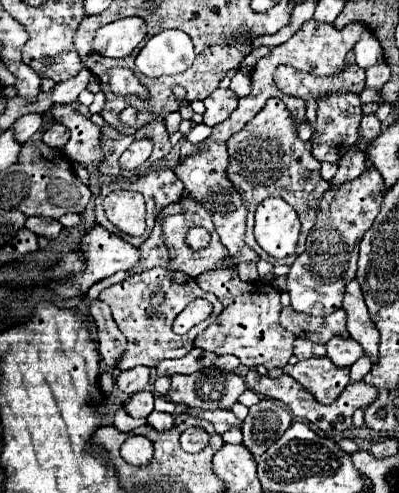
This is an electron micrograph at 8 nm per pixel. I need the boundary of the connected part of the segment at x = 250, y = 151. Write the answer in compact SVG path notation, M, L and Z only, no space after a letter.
M269 99L267 105L239 131L239 135L233 135L227 141L227 149L231 153L231 163L229 163L229 179L239 187L243 195L243 203L247 203L247 233L245 233L245 243L251 245L261 259L269 263L283 263L289 265L295 259L273 259L269 257L259 243L253 237L253 213L255 207L267 199L267 197L281 197L291 207L295 207L299 221L301 221L301 237L297 243L295 255L301 255L305 251L305 239L311 233L317 213L319 213L319 201L323 193L329 189L329 183L321 177L321 163L315 161L311 155L311 143L303 143L295 131L291 131L291 115L281 99Z

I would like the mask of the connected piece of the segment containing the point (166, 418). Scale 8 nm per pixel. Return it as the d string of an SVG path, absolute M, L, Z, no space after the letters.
M153 411L153 413L147 417L147 423L149 423L151 427L155 427L157 431L171 431L173 425L175 425L175 417L169 415L169 413Z

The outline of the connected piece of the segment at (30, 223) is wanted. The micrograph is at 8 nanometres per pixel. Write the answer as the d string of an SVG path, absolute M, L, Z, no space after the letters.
M27 217L25 227L35 231L37 235L45 235L49 239L55 239L59 235L59 231L63 229L63 225L55 219L47 219L47 217Z

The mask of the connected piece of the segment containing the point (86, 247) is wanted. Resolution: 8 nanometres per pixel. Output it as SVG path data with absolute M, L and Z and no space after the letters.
M95 225L93 229L89 229L81 241L81 249L85 251L85 259L87 259L87 271L81 275L71 275L69 279L63 279L55 285L55 291L61 297L75 297L79 293L87 293L89 287L105 277L111 277L117 271L127 271L133 269L139 263L139 247L127 243L125 239L121 239L119 235L107 231L101 225Z

